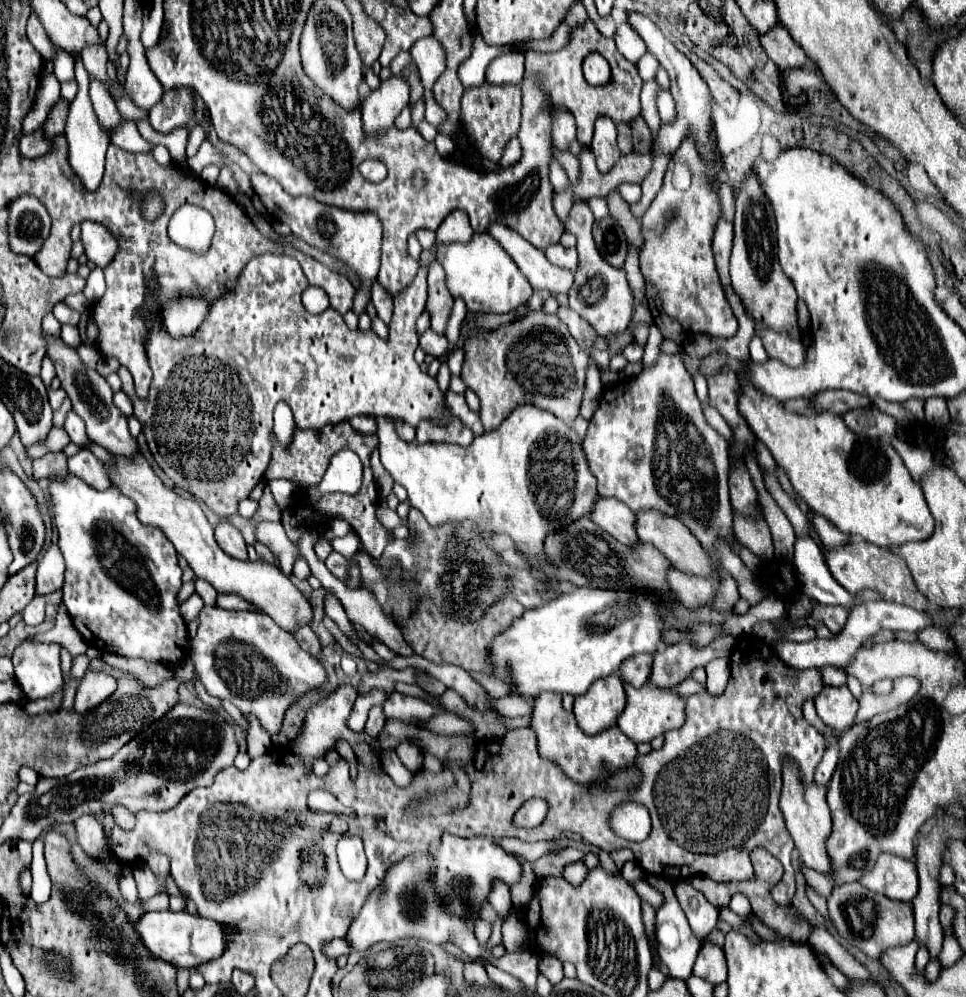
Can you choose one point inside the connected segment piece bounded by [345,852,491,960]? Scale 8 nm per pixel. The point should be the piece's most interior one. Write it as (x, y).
(402, 908)

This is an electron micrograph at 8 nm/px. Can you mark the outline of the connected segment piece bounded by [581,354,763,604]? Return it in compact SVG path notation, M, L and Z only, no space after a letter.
M661 354L653 368L643 370L629 384L607 388L581 446L603 498L617 498L633 512L659 510L681 520L701 546L719 558L721 568L737 580L743 598L751 604L763 598L753 572L733 550L733 514L727 486L729 444L707 424L681 358Z

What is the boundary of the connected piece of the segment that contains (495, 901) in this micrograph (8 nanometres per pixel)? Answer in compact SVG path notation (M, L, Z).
M493 884L493 892L489 894L489 904L493 906L493 910L499 914L499 918L507 918L509 912L511 912L511 894L509 894L509 888L507 884Z

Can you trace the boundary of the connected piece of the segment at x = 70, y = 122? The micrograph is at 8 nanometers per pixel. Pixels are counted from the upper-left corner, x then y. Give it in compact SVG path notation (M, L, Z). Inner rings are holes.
M79 56L75 61L75 82L77 82L77 98L69 104L67 112L67 122L65 122L65 138L69 146L69 164L73 172L79 176L81 184L89 190L95 192L101 184L103 178L103 164L105 164L105 150L109 146L109 136L105 130L99 128L97 116L91 108L89 102L89 74L85 74L82 58Z

